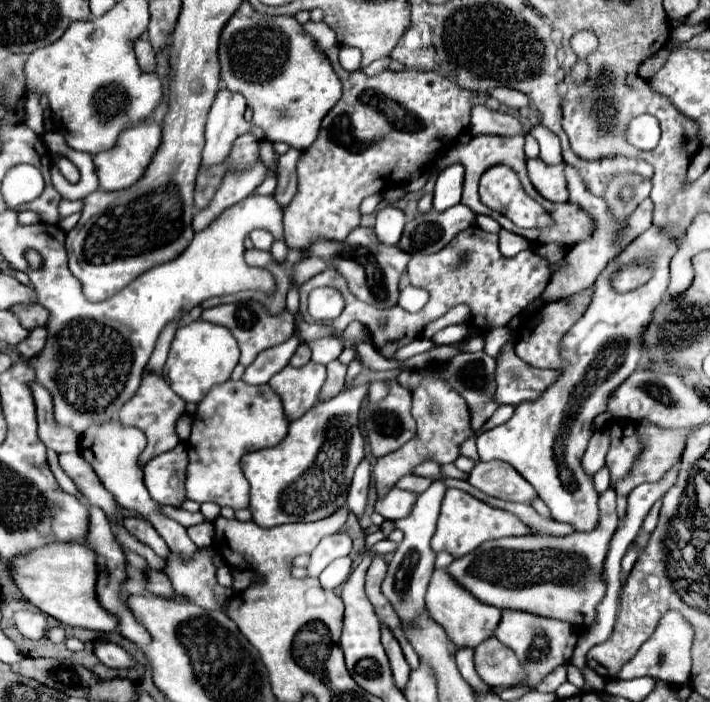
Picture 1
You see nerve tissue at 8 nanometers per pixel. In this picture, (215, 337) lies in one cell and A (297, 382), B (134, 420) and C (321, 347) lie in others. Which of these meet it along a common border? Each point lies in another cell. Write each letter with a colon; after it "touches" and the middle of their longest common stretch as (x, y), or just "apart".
A: apart
B: touches (172, 389)
C: apart

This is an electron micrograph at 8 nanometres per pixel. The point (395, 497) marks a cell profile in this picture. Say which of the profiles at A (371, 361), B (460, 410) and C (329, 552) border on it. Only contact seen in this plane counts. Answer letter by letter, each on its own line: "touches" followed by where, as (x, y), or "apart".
A: apart
B: touches (387, 492)
C: apart

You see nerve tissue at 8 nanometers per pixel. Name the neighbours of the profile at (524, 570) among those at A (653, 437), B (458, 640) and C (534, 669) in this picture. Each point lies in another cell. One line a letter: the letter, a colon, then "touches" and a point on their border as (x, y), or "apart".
A: touches (615, 503)
B: touches (470, 592)
C: touches (540, 615)

